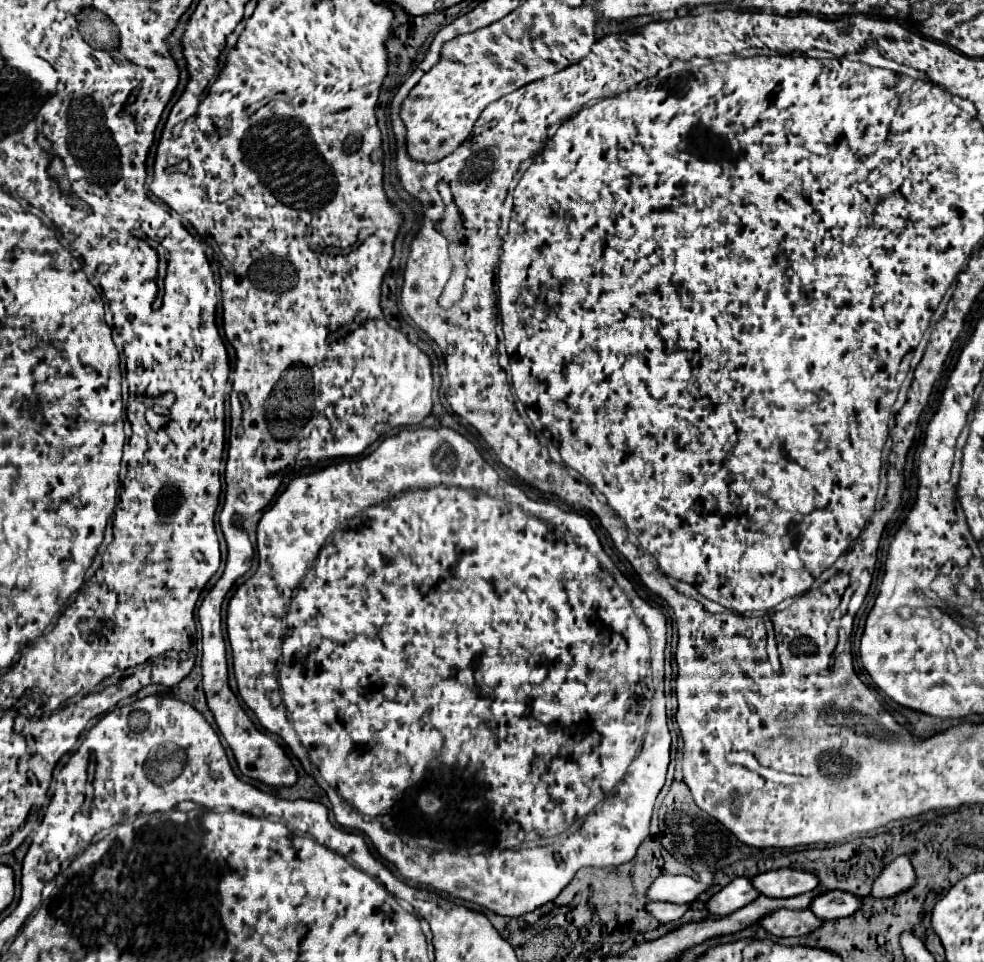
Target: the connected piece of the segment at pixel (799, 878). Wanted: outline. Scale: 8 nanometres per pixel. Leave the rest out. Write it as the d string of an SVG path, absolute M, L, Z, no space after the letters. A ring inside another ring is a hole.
M778 869L778 871L766 871L752 879L752 883L758 887L762 895L768 897L794 897L806 891L812 891L818 887L820 879L816 873L800 871L800 869Z

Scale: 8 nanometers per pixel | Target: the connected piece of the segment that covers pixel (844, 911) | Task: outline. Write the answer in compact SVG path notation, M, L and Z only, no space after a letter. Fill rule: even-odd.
M828 891L824 893L824 897L816 897L816 901L812 901L812 913L826 921L850 917L860 909L862 899L848 891Z

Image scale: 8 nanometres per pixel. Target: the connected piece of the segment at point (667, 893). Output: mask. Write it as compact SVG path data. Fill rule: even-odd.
M660 875L650 891L648 897L654 901L670 901L670 903L692 903L704 893L708 887L700 881L694 881L686 875Z

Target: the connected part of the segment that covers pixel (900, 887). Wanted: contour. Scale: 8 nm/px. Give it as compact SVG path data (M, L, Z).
M906 855L892 861L880 877L874 881L872 895L874 897L896 897L916 885L916 873Z

